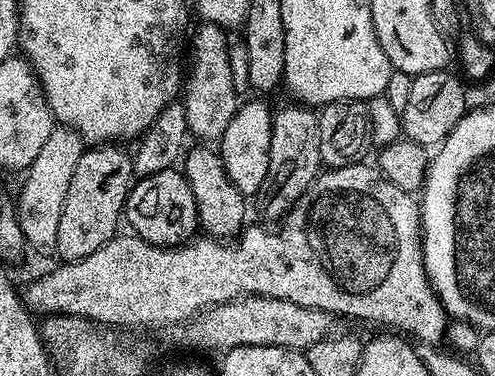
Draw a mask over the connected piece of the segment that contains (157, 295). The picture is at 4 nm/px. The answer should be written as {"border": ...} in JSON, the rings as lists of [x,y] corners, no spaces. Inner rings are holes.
{"border":[[[360,163],[320,172],[301,200],[282,218],[279,233],[253,225],[244,228],[237,239],[199,235],[178,247],[153,245],[134,235],[116,236],[97,247],[93,255],[56,264],[51,273],[27,283],[21,293],[23,304],[35,315],[61,314],[64,310],[69,314],[90,313],[105,320],[107,327],[113,327],[117,321],[126,321],[129,327],[178,327],[213,305],[250,295],[320,309],[336,318],[376,321],[425,345],[438,346],[444,340],[449,318],[425,271],[420,202],[412,194],[401,191],[401,187],[393,187],[378,168],[370,169],[367,163]]]}

